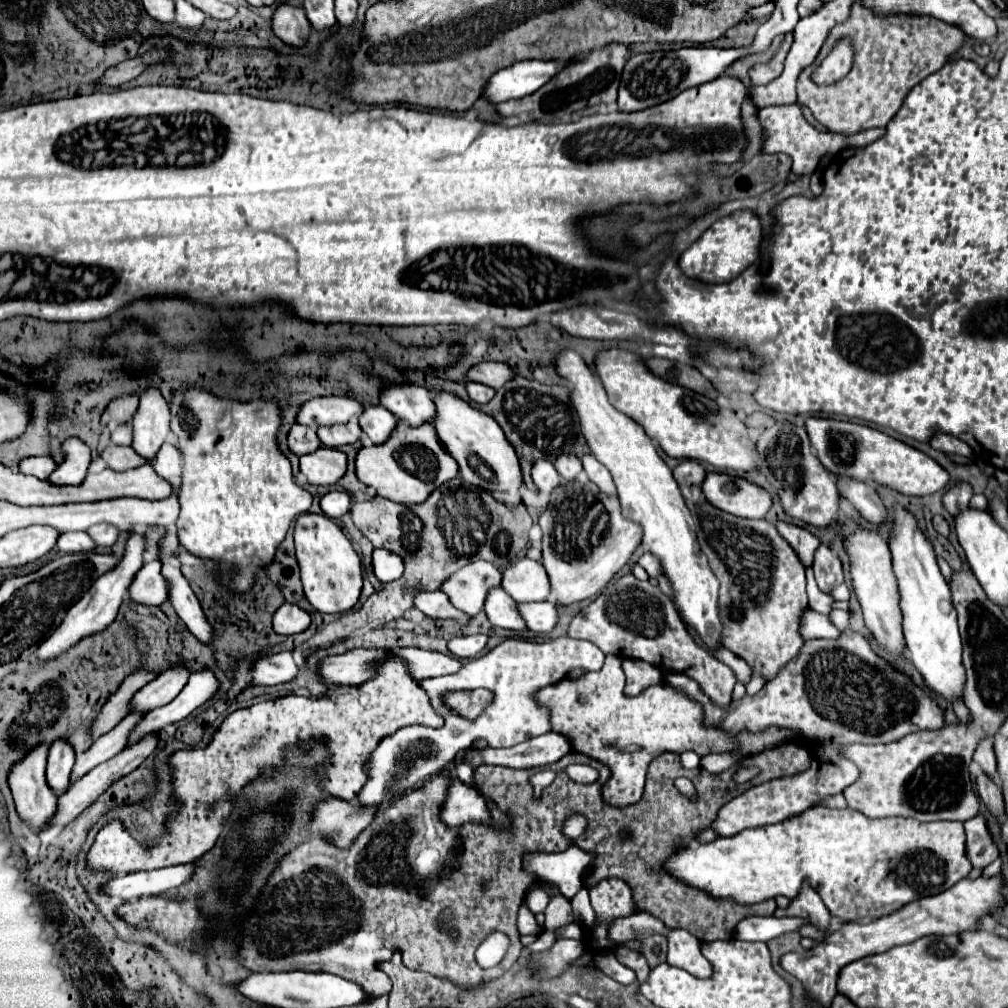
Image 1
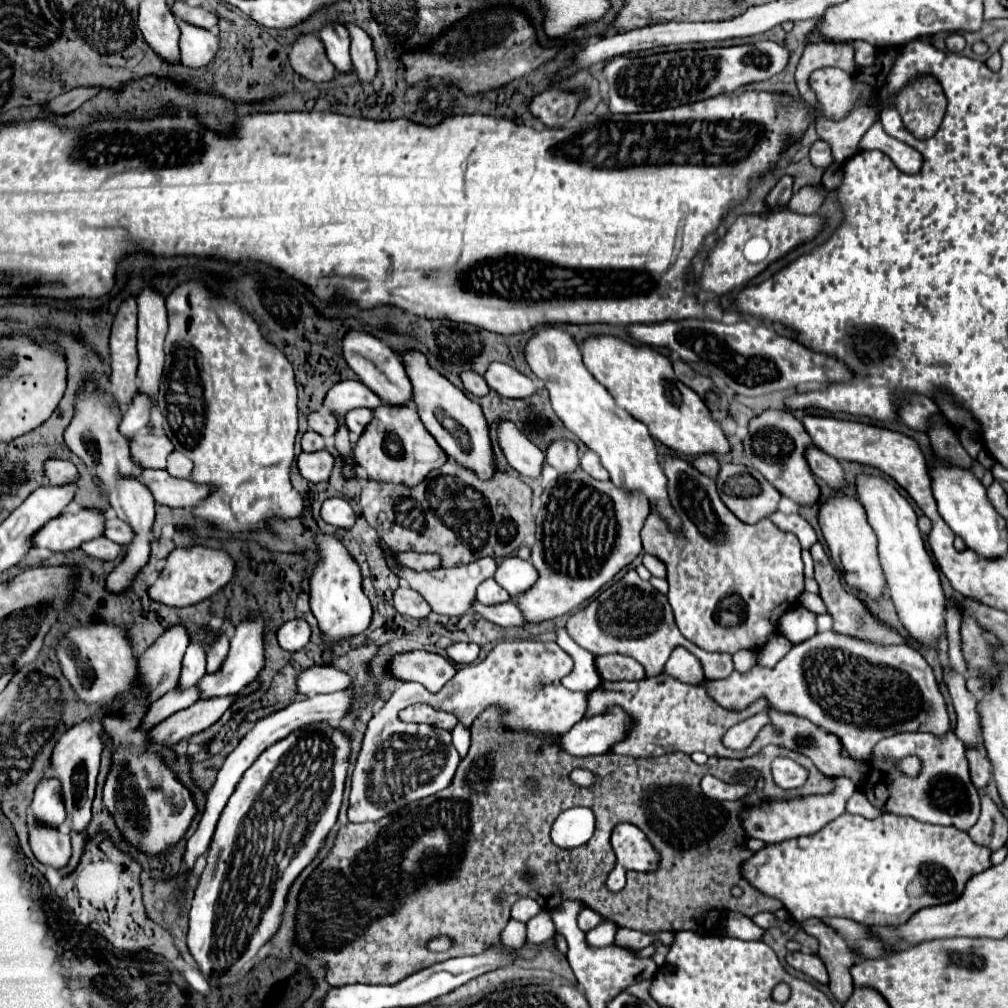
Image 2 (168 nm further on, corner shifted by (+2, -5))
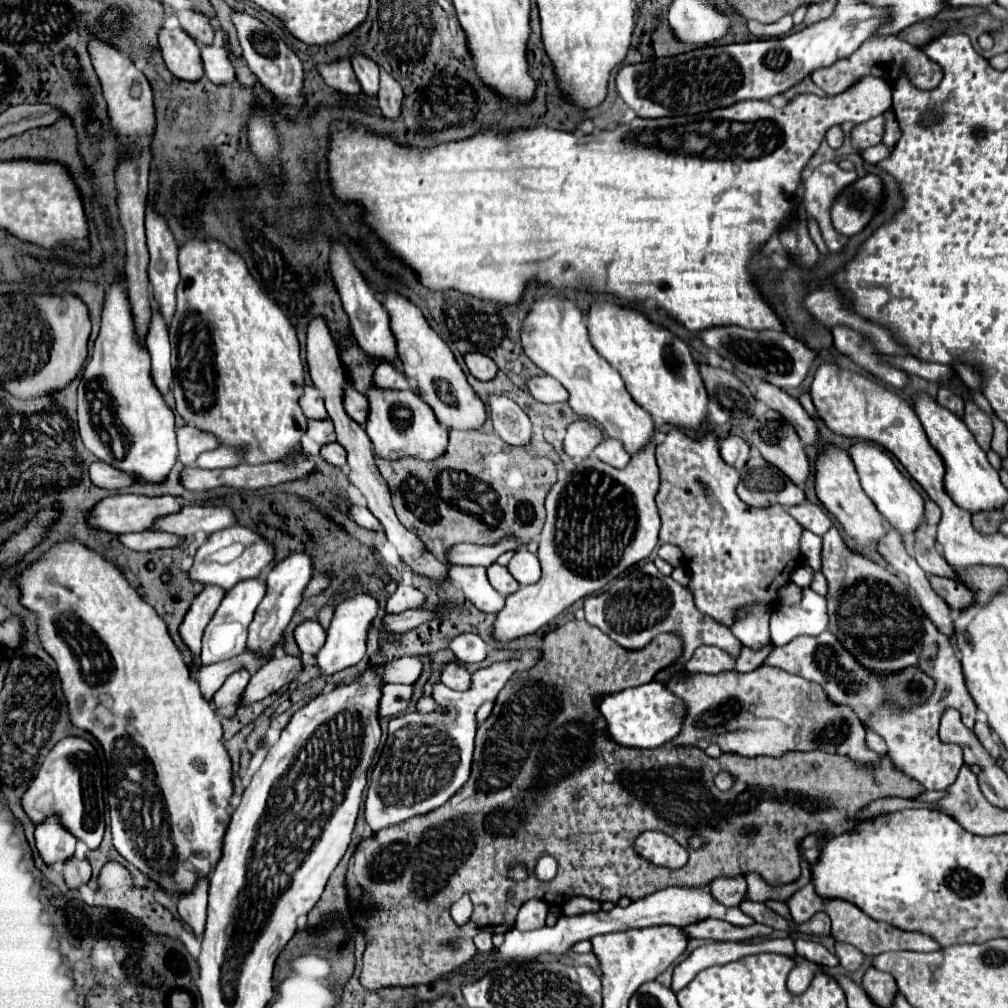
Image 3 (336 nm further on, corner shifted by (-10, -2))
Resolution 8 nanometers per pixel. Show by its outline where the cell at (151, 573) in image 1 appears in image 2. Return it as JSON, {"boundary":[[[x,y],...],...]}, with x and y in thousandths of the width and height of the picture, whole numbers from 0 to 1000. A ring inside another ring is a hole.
{"boundary":[[[192,542],[187,546],[171,546],[165,554],[165,562],[161,563],[155,577],[147,583],[149,595],[163,601],[187,601],[198,595],[212,591],[232,569],[232,558],[222,546],[208,546],[200,542]]]}

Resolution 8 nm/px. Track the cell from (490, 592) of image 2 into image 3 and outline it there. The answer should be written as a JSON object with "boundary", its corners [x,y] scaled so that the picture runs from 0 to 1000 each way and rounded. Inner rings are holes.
{"boundary":[[[488,559],[484,563],[484,574],[486,574],[486,580],[498,590],[506,590],[516,582],[512,574],[506,570],[506,566],[494,559]]]}

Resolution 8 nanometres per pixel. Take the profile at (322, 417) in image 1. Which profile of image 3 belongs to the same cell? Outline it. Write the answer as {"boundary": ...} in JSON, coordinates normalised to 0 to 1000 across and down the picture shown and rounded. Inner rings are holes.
{"boundary":[[[377,360],[371,368],[371,382],[377,386],[407,386],[405,374],[389,360]]]}

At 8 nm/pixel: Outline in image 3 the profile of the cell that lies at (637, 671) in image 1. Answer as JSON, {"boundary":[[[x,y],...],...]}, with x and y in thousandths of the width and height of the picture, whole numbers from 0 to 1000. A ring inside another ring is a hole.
{"boundary":[[[563,616],[562,620],[542,628],[538,632],[538,654],[532,662],[524,664],[524,666],[516,666],[516,670],[508,670],[508,674],[500,680],[500,684],[496,686],[496,689],[490,695],[490,703],[486,707],[486,711],[474,721],[472,727],[472,743],[470,743],[470,757],[468,757],[468,769],[464,773],[464,777],[460,777],[460,781],[452,787],[452,791],[448,791],[444,795],[444,799],[438,799],[437,803],[419,809],[419,811],[409,811],[405,813],[401,818],[395,820],[387,820],[381,822],[377,826],[373,826],[367,832],[361,832],[355,838],[355,844],[349,848],[347,858],[345,858],[345,866],[343,866],[343,878],[345,878],[345,894],[347,894],[347,904],[351,910],[351,916],[355,920],[361,920],[361,924],[365,926],[365,939],[363,939],[363,949],[361,949],[361,959],[359,959],[359,967],[357,967],[357,975],[365,981],[365,983],[373,983],[377,979],[387,979],[387,977],[399,977],[399,979],[407,979],[407,977],[415,977],[415,975],[429,975],[437,969],[440,969],[442,965],[446,965],[448,961],[460,957],[462,953],[466,953],[472,945],[472,939],[468,936],[468,930],[476,924],[480,924],[482,920],[488,920],[488,926],[502,926],[504,922],[510,920],[510,912],[512,906],[516,902],[516,898],[524,892],[542,892],[544,896],[550,898],[558,898],[562,896],[562,892],[571,890],[571,888],[579,888],[591,894],[613,894],[615,890],[625,890],[627,894],[641,890],[649,884],[661,882],[661,880],[696,880],[698,876],[708,874],[714,868],[738,868],[742,864],[750,864],[754,866],[764,878],[778,878],[784,874],[790,874],[794,870],[794,856],[792,856],[792,838],[800,828],[810,828],[813,830],[813,836],[819,834],[821,828],[833,828],[833,826],[843,826],[847,824],[857,813],[851,811],[851,807],[865,795],[869,793],[877,793],[877,791],[895,791],[895,793],[909,793],[911,789],[915,789],[919,783],[905,771],[897,769],[895,765],[889,765],[889,761],[885,761],[885,755],[881,753],[881,749],[873,749],[871,757],[849,757],[837,749],[823,749],[817,745],[802,745],[802,747],[780,747],[774,753],[766,753],[766,751],[736,751],[730,747],[716,747],[714,753],[706,753],[702,751],[694,741],[688,739],[669,739],[669,741],[651,741],[651,743],[631,743],[631,741],[615,741],[613,737],[607,737],[607,733],[601,731],[601,717],[593,705],[593,695],[599,689],[607,689],[611,686],[619,686],[623,682],[633,682],[639,678],[645,678],[649,674],[649,670],[661,662],[665,662],[671,656],[671,650],[675,650],[675,634],[671,634],[671,630],[653,630],[643,642],[639,642],[639,646],[623,646],[619,642],[615,642],[611,636],[603,634],[603,630],[599,630],[593,622],[581,618],[581,616]],[[808,757],[812,757],[812,761],[808,761]],[[712,765],[724,765],[730,771],[730,779],[724,785],[712,785],[712,781],[708,779],[708,771]],[[740,820],[748,820],[750,828],[748,830],[738,830],[736,822]],[[639,822],[653,822],[659,824],[663,828],[667,828],[673,836],[677,836],[683,842],[681,832],[687,826],[694,826],[702,838],[700,842],[683,842],[683,856],[675,862],[675,864],[663,864],[663,860],[647,860],[647,856],[643,856],[641,852],[635,852],[627,840],[627,836],[631,834],[631,828],[635,828]],[[538,848],[548,848],[554,854],[554,866],[548,874],[540,876],[534,874],[530,870],[530,858]],[[510,852],[516,852],[524,858],[526,870],[520,876],[510,876],[504,872],[504,860]],[[504,884],[510,884],[510,890],[504,892]],[[458,886],[466,888],[466,894],[470,898],[470,906],[466,910],[466,916],[460,920],[454,920],[448,910],[446,910],[446,898],[450,894],[454,894],[458,890]],[[452,938],[452,939],[450,939]],[[385,955],[385,959],[383,959]]]}

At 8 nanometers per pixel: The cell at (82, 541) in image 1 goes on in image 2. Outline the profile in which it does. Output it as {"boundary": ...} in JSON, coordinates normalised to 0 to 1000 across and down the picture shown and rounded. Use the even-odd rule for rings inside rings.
{"boundary":[[[99,532],[99,534],[83,538],[79,542],[79,546],[83,546],[87,552],[93,552],[93,554],[99,554],[99,556],[113,556],[119,550],[119,540],[109,538],[107,534]]]}

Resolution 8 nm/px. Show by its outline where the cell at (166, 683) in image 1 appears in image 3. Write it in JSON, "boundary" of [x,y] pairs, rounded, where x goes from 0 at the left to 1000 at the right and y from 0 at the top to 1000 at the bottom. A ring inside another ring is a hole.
{"boundary":[[[242,574],[242,578],[236,578],[234,582],[230,582],[230,586],[224,588],[216,606],[212,608],[210,616],[206,618],[206,622],[202,626],[202,634],[200,634],[200,658],[202,660],[216,658],[220,654],[228,654],[232,650],[238,650],[244,644],[246,620],[252,612],[256,598],[260,596],[262,588],[264,588],[264,578],[258,574]]]}

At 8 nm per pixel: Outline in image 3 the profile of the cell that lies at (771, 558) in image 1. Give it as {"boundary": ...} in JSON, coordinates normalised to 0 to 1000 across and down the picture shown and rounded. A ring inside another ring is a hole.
{"boundary":[[[667,426],[651,443],[651,457],[655,463],[655,485],[651,491],[657,513],[655,539],[667,539],[677,545],[679,559],[687,570],[683,582],[690,602],[724,622],[730,606],[748,598],[768,598],[772,594],[772,584],[784,576],[784,568],[794,559],[794,519],[790,519],[776,501],[752,505],[740,501],[730,491],[734,471],[714,453],[712,434],[708,430],[700,428],[696,434],[685,434],[677,426]]]}

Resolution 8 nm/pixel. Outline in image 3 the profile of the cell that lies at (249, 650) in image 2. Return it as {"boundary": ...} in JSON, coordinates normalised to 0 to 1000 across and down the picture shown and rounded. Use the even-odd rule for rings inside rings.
{"boundary":[[[290,549],[284,555],[276,557],[264,570],[264,580],[266,586],[262,590],[262,594],[258,596],[254,610],[248,618],[248,630],[246,630],[246,642],[254,648],[268,648],[270,642],[278,636],[282,622],[288,618],[294,602],[298,600],[298,590],[302,586],[302,582],[306,580],[308,572],[310,572],[310,564],[312,564],[312,557],[308,553],[308,549]]]}

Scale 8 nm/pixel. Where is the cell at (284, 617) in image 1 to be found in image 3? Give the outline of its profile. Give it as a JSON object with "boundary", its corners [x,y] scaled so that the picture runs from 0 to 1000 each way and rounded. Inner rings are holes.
{"boundary":[[[302,616],[294,622],[292,634],[300,648],[313,650],[319,644],[319,640],[323,638],[323,626],[319,624],[319,620],[315,616]]]}

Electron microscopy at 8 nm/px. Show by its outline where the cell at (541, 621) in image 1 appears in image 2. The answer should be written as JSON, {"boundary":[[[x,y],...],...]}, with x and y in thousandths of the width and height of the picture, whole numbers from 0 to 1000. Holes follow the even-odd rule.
{"boundary":[[[504,595],[500,599],[494,601],[478,601],[474,597],[468,599],[468,603],[472,607],[476,607],[480,613],[484,613],[486,617],[498,621],[498,623],[508,623],[508,621],[522,621],[524,617],[520,617],[520,609],[516,609],[512,597]]]}

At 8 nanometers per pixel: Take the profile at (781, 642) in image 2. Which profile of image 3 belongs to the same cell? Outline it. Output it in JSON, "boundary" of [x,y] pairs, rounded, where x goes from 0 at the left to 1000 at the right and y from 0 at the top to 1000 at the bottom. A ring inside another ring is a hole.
{"boundary":[[[804,582],[796,584],[796,594],[786,602],[770,602],[764,614],[764,632],[768,640],[780,640],[792,630],[813,630],[819,626],[819,594]]]}

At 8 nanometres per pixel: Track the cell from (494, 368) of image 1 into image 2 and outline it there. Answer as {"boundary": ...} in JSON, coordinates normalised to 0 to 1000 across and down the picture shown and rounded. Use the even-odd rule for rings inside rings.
{"boundary":[[[488,359],[480,369],[480,377],[488,387],[502,395],[522,395],[532,387],[532,381],[526,375],[498,359]]]}

